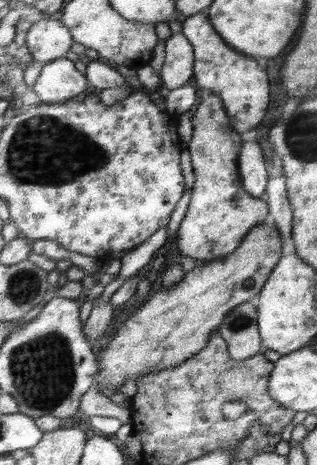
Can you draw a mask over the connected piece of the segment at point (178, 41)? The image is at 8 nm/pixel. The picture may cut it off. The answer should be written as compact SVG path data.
M172 33L165 42L165 53L159 76L168 89L174 90L188 83L193 76L192 44L182 33Z

